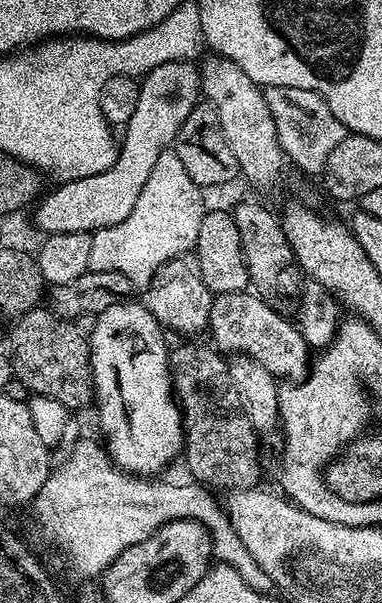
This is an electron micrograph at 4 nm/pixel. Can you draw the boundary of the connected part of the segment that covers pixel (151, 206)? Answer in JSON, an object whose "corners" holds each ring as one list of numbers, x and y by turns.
{"corners":[[175,148,162,151,158,163,154,163,154,171,150,171,150,179,146,179,146,187,142,187,142,195,138,195,138,203,134,203,134,211,130,211,122,223,91,234,89,270,118,271,126,275,137,290,147,290,154,273,164,263,195,250,198,227,202,227,206,212,200,193,203,193,201,186,186,175,186,167,182,167,182,159,178,159]]}

